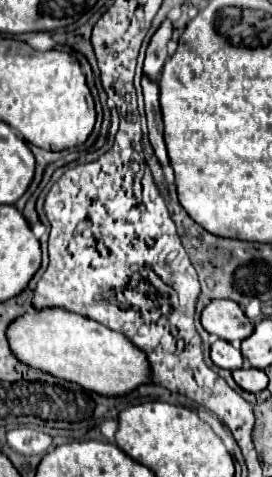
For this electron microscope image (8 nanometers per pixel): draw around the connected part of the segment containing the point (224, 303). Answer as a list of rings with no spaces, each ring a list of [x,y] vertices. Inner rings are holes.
[[[212,300],[208,306],[204,306],[200,322],[208,334],[228,340],[238,349],[242,340],[248,338],[248,334],[254,330],[254,324],[232,300]]]

